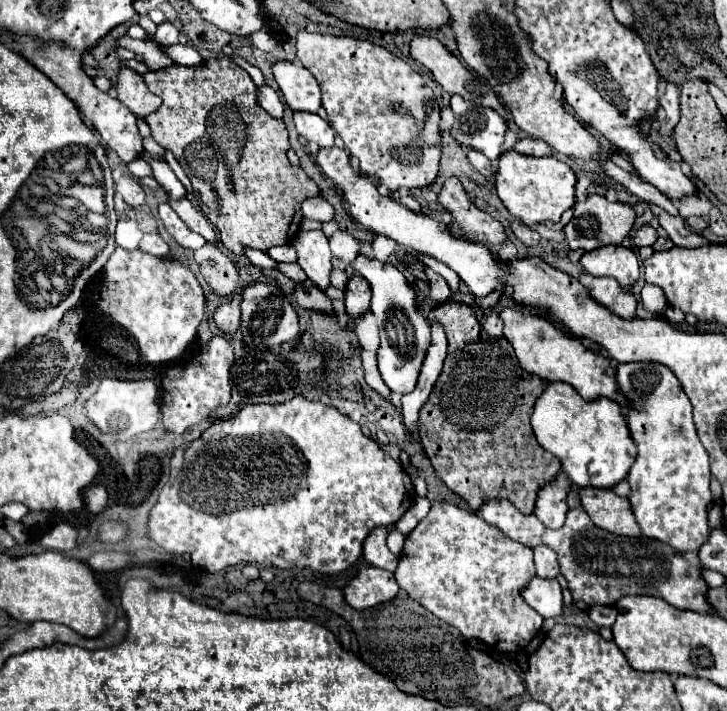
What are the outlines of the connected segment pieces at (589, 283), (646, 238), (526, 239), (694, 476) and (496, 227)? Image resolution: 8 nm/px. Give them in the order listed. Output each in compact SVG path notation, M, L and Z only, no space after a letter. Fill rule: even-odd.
M582 275L580 283L590 291L594 301L610 309L614 315L622 319L634 319L636 317L636 307L638 301L634 295L618 285L616 279L612 277L592 277L592 275Z
M642 225L642 227L636 231L636 235L634 235L634 243L636 243L638 247L654 245L656 239L658 239L658 233L656 233L656 229L650 227L650 225Z
M514 221L514 223L510 225L510 229L512 229L512 233L514 233L524 245L528 245L528 247L538 245L538 241L540 241L540 235L538 235L536 231L532 231L528 225L522 225L520 221Z
M622 363L618 365L618 385L632 403L628 427L638 445L638 457L630 469L630 503L636 521L646 537L654 537L678 549L694 551L708 541L710 463L704 445L696 435L692 405L676 375L662 363Z
M456 177L444 181L438 201L454 215L456 223L450 225L454 233L462 233L462 237L470 237L470 241L478 241L490 251L496 251L506 239L502 223L492 219L488 213L476 209Z

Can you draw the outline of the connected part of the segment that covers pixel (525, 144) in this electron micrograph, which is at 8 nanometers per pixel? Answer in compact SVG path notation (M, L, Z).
M532 137L520 139L520 141L514 145L514 151L524 153L524 155L532 155L532 157L548 157L548 155L552 155L552 147L550 147L550 145L546 145L544 141L532 139Z

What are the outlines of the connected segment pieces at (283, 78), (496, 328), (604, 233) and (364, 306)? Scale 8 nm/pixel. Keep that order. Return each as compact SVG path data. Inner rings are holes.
M276 61L274 77L292 111L316 113L320 109L320 87L306 67L292 61Z
M490 313L488 317L486 317L486 321L484 321L484 325L482 325L482 329L490 335L490 337L502 337L502 319L498 317L498 313Z
M588 195L584 201L578 201L574 205L574 217L564 227L564 235L566 235L570 249L592 251L602 245L620 245L620 241L624 237L628 237L628 233L634 225L634 219L636 219L636 213L628 205L618 203L618 201L610 203L602 195Z
M354 275L346 285L346 297L344 297L346 313L352 319L362 317L370 309L370 297L372 297L370 285L366 285L366 281L362 281L362 277Z

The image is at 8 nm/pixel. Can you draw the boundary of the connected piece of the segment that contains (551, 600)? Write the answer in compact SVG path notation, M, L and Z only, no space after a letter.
M532 577L532 581L522 589L522 599L538 611L544 619L562 613L562 589L556 579Z

